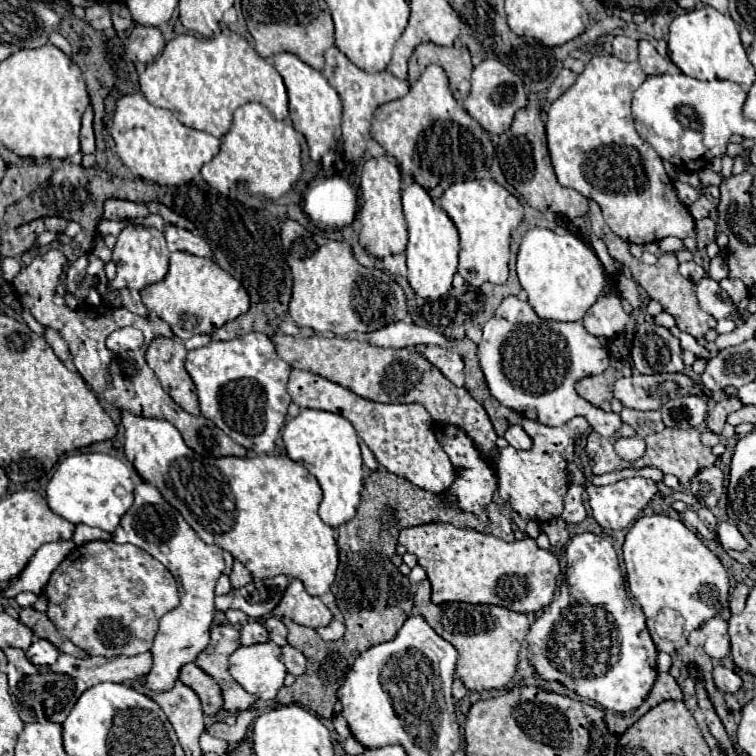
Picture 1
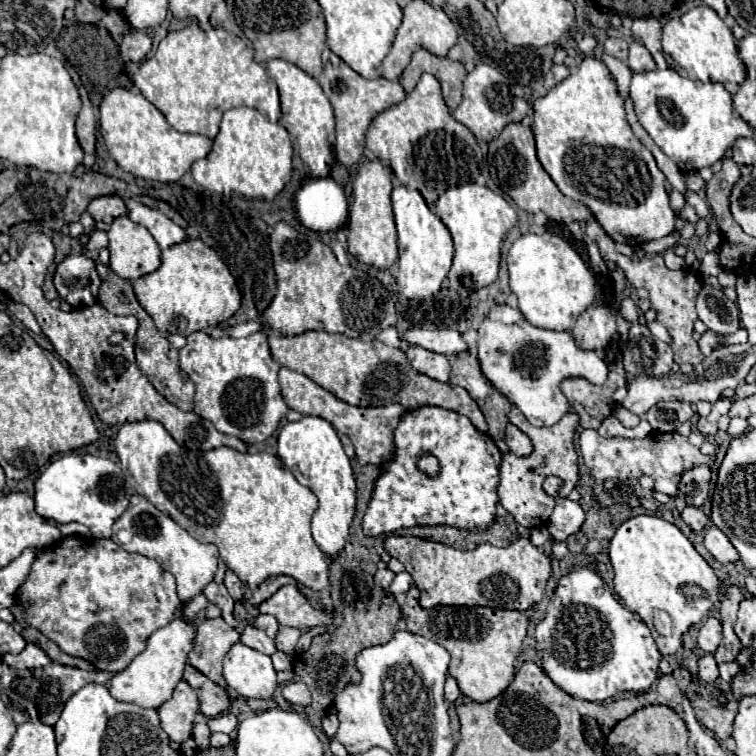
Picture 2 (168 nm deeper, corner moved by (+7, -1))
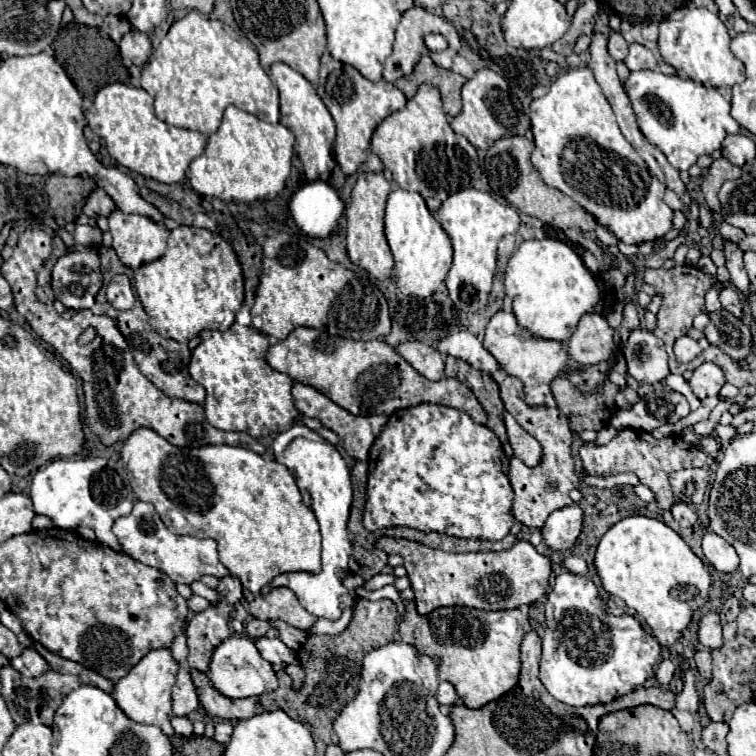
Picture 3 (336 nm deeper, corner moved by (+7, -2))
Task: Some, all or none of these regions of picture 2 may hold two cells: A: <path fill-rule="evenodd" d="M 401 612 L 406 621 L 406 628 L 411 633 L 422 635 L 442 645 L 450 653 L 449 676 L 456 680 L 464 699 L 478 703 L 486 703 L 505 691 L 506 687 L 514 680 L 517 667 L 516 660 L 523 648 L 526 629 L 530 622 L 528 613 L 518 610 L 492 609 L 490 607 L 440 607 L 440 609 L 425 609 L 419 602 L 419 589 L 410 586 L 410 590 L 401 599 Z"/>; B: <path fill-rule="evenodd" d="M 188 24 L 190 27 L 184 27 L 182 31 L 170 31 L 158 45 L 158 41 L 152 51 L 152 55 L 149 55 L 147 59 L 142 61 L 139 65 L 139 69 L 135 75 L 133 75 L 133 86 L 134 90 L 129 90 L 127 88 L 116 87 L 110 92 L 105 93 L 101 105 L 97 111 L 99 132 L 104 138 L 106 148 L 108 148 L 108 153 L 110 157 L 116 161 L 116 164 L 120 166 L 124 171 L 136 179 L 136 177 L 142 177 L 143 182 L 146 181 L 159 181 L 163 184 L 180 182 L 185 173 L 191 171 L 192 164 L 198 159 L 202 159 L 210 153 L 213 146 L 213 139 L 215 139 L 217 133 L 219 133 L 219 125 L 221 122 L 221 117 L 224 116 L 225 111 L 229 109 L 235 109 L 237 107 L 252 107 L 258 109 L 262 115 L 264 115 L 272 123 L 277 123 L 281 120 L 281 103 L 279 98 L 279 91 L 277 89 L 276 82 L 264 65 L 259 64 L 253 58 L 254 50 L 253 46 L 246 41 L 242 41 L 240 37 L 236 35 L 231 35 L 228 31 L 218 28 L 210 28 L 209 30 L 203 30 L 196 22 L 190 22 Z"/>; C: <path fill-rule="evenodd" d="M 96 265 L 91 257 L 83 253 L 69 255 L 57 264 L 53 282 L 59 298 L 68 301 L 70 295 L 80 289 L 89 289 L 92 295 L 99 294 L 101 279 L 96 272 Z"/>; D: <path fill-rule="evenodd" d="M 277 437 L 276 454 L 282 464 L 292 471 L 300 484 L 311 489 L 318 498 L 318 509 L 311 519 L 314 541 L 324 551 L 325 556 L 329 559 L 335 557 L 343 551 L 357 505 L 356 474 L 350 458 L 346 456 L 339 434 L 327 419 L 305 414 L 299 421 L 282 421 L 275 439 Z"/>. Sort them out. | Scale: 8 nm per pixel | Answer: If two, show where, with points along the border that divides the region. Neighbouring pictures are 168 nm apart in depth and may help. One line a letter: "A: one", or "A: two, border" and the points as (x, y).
A: one
B: two, border (133, 90), (138, 91), (146, 98), (177, 130), (203, 134), (212, 139)
C: one
D: one

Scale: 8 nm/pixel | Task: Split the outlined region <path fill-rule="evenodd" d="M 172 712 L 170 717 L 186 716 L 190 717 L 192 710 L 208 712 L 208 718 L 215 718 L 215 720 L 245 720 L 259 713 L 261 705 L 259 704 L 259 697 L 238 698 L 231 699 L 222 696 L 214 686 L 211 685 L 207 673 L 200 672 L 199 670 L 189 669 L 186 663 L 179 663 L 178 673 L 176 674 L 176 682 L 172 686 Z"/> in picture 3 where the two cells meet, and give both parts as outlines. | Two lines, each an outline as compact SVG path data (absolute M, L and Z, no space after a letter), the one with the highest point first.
M179 663L176 682L172 686L172 712L170 717L186 716L190 717L192 710L200 710L201 703L197 696L197 690L190 675L191 669L186 663Z
M191 669L190 675L201 703L200 708L202 711L204 708L208 712L208 718L239 721L259 713L261 709L259 697L226 698L211 685L207 673Z

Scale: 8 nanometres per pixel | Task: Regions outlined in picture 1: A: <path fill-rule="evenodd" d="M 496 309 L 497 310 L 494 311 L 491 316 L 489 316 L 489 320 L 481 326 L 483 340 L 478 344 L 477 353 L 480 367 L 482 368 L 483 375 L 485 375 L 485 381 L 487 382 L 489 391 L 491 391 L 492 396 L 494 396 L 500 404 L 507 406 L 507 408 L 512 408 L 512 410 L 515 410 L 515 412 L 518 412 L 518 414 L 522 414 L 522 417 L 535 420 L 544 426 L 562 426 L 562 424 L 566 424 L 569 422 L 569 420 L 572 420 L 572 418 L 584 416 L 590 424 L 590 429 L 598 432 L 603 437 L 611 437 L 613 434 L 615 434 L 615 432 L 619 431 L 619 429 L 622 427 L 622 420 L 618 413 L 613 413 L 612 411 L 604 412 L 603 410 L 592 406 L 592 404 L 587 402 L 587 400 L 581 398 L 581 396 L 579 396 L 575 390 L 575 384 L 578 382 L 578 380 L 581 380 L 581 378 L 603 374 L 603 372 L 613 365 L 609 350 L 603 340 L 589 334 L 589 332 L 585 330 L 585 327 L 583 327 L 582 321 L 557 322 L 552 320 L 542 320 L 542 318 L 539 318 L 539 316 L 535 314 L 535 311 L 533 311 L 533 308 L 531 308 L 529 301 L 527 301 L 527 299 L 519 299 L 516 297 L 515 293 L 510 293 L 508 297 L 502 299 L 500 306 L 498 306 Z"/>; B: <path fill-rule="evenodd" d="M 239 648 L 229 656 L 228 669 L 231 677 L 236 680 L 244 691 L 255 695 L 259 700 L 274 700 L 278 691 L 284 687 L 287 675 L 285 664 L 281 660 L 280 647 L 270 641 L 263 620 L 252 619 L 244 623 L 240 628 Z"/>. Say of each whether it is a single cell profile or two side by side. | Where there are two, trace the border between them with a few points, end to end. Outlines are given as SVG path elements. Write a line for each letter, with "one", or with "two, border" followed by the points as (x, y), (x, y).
A: one
B: two, border (270, 641), (256, 643), (242, 645)

